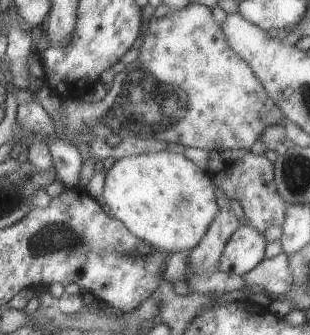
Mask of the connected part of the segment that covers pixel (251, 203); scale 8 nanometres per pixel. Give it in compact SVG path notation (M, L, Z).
M250 148L240 150L208 150L206 172L215 187L229 197L237 199L244 209L246 224L263 232L268 227L282 227L286 216L287 201L277 191L274 163L265 155L253 154Z

